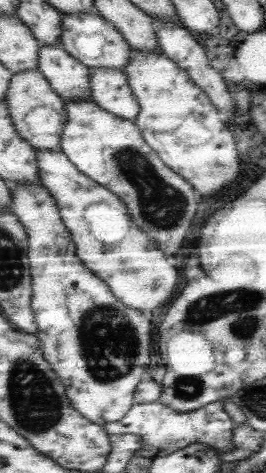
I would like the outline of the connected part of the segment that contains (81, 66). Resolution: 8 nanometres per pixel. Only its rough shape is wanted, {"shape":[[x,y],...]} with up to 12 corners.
{"shape":[[42,44],[40,69],[66,99],[94,99],[91,68]]}

